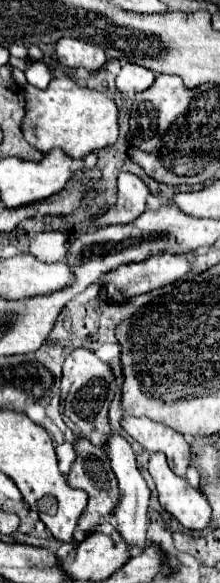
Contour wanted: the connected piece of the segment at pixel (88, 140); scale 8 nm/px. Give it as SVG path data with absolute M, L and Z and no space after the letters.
M54 77L46 89L26 85L24 97L26 115L22 119L22 135L42 153L60 147L72 159L84 159L88 153L108 147L118 139L118 109L114 101L100 91L76 85L70 77Z

